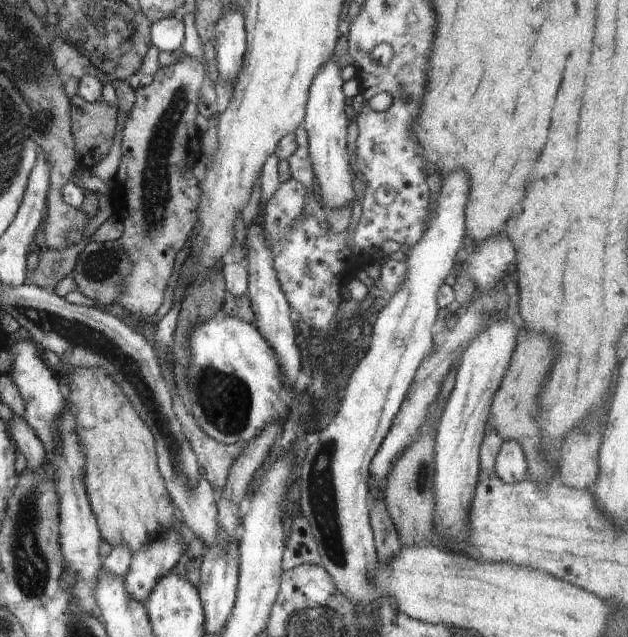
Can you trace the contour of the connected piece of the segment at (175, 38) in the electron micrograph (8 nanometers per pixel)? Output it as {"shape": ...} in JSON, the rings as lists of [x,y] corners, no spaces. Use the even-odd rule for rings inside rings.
{"shape":[[[179,16],[161,18],[150,27],[152,45],[163,51],[179,51],[184,42],[184,23]]]}

